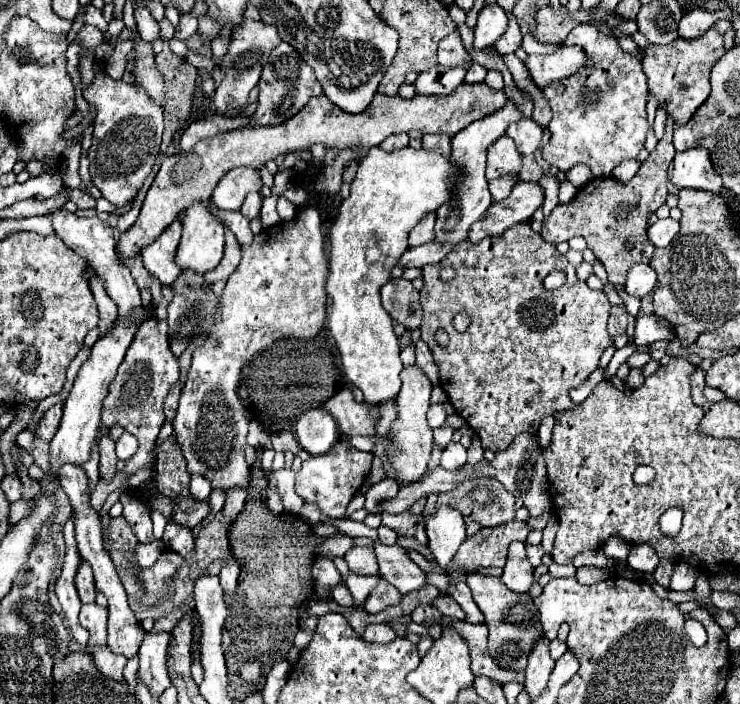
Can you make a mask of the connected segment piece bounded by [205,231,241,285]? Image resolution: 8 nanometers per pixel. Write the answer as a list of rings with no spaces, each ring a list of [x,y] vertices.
[[[225,231],[225,255],[221,259],[221,263],[217,265],[217,269],[211,269],[209,273],[205,273],[205,283],[213,285],[217,281],[227,281],[229,275],[235,271],[235,267],[239,265],[241,253],[239,253],[239,243],[233,237],[233,233]]]

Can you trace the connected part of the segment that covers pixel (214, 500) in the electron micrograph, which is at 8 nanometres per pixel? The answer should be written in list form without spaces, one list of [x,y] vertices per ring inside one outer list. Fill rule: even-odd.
[[[211,491],[211,495],[209,495],[211,511],[209,511],[209,515],[201,521],[201,525],[203,525],[203,527],[207,527],[207,525],[215,519],[215,515],[223,509],[223,503],[225,503],[225,495],[223,495],[223,493],[217,493],[217,491]]]

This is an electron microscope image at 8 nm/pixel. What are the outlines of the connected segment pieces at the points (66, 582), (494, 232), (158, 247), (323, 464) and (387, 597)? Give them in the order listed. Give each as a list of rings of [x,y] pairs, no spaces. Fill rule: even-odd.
[[[73,519],[67,521],[65,529],[63,529],[63,535],[65,535],[65,545],[67,545],[67,553],[65,553],[65,561],[63,561],[63,569],[61,569],[61,575],[59,579],[55,581],[55,593],[59,597],[59,603],[63,607],[63,613],[65,613],[65,619],[69,621],[69,629],[71,629],[71,635],[77,643],[87,643],[89,639],[89,631],[85,627],[81,627],[79,623],[79,607],[81,607],[81,601],[79,601],[79,595],[77,595],[77,589],[73,585],[73,577],[75,577],[75,571],[77,571],[77,565],[81,561],[79,553],[77,553],[77,541],[73,537]]]
[[[519,181],[509,197],[491,203],[491,207],[485,211],[485,217],[481,217],[481,221],[477,221],[477,225],[473,225],[469,231],[469,241],[477,243],[485,237],[499,237],[511,225],[529,221],[533,211],[541,207],[543,197],[543,189],[537,183]]]
[[[177,219],[159,235],[159,239],[155,239],[151,245],[143,247],[143,251],[141,251],[143,267],[153,277],[157,277],[163,285],[171,285],[181,273],[173,261],[179,239],[181,239],[181,221]]]
[[[339,439],[327,453],[311,455],[307,461],[303,461],[303,467],[295,479],[295,491],[305,501],[317,503],[321,511],[327,513],[331,519],[345,519],[349,501],[361,489],[361,485],[365,483],[371,471],[371,461],[373,461],[373,453],[359,451],[351,447],[347,439]]]
[[[383,577],[377,581],[377,587],[371,591],[371,595],[365,599],[363,603],[363,609],[367,613],[381,613],[383,609],[391,607],[391,605],[397,605],[401,599],[401,593],[391,585],[387,583]]]

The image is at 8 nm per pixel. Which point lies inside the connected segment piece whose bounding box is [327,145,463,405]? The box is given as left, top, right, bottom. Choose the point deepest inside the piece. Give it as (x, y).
(392, 192)

